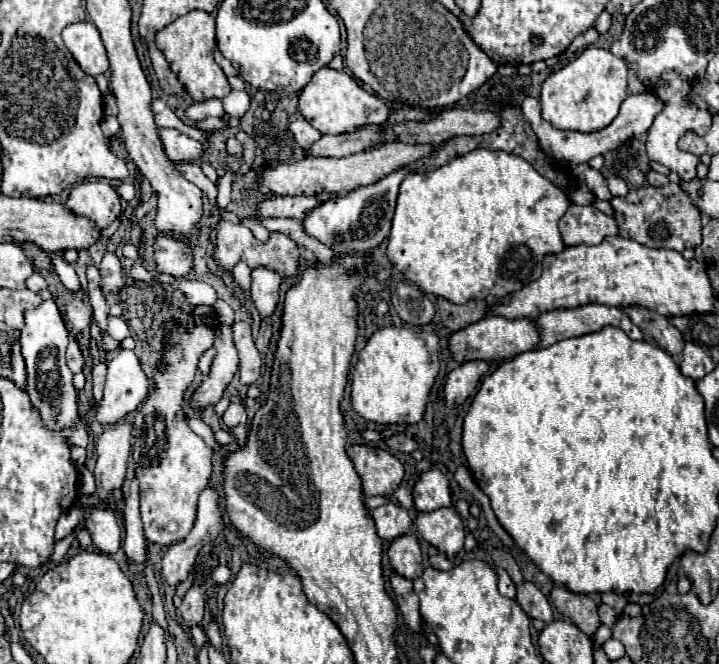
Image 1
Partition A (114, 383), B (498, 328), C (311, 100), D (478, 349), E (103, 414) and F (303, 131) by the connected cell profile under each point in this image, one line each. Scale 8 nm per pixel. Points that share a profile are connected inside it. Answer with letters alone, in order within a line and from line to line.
A E
B D
C
F

